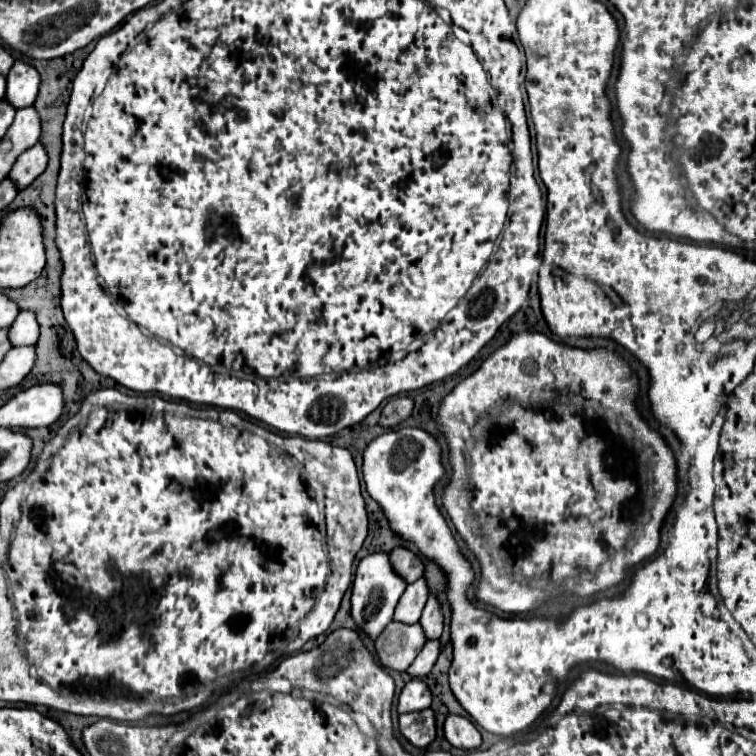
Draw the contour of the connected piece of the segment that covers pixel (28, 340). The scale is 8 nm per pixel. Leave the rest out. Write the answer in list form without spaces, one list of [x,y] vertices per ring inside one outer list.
[[[21,311],[19,317],[15,319],[15,323],[11,325],[9,339],[15,347],[37,343],[37,339],[39,339],[37,315],[33,315],[33,311]]]

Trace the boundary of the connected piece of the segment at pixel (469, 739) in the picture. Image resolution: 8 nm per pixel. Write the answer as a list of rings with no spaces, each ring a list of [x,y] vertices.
[[[449,715],[445,719],[445,739],[457,749],[477,749],[481,745],[481,733],[477,727],[461,715]]]

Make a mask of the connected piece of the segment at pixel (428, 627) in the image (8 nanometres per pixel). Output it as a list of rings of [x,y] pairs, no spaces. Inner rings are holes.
[[[435,593],[429,595],[429,601],[423,609],[419,623],[423,625],[427,639],[439,639],[441,637],[443,627],[445,627],[445,617],[443,617],[443,609],[441,609],[441,603],[439,603]]]

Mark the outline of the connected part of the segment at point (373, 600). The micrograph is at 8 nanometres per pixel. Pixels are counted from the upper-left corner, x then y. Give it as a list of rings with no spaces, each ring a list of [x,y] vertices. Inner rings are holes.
[[[385,551],[371,553],[365,559],[361,559],[361,563],[357,565],[353,595],[351,595],[351,611],[353,611],[353,619],[357,621],[357,625],[371,639],[375,639],[393,621],[393,611],[395,611],[405,587],[407,587],[405,579],[401,579],[401,575],[397,575],[397,571],[393,571],[393,565],[389,563],[389,553],[385,553]]]

